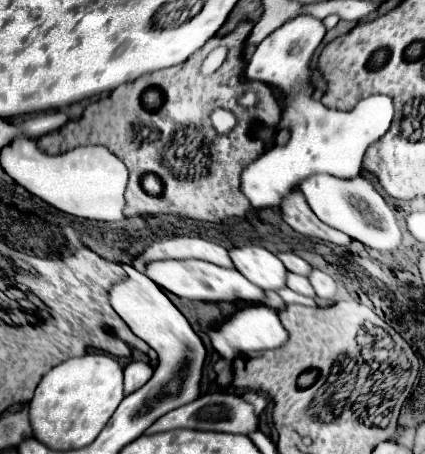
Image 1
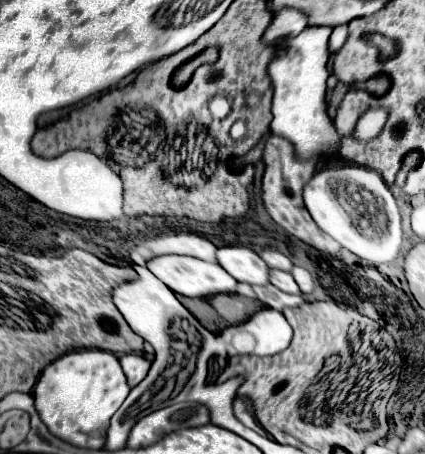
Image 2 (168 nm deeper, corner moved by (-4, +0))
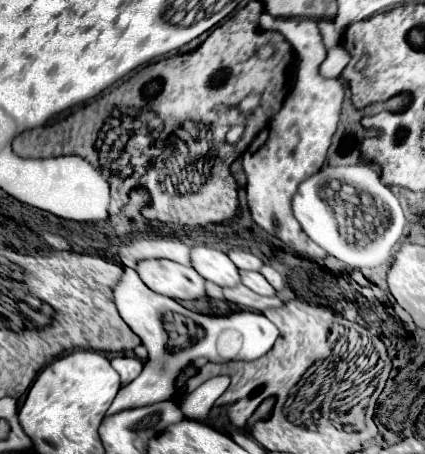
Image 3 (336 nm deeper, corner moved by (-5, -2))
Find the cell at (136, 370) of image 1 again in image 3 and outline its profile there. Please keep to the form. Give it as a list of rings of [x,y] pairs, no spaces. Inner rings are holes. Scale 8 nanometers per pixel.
[[[116,356],[110,360],[110,364],[116,368],[116,372],[120,374],[120,380],[124,384],[132,382],[144,368],[144,364],[138,358],[126,358],[126,356]]]

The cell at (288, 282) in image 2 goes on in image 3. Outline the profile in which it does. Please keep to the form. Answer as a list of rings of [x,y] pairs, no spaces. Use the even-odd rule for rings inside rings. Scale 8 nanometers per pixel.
[[[242,272],[242,284],[246,288],[250,288],[252,292],[256,294],[262,294],[262,296],[274,296],[274,288],[266,282],[266,278],[258,272]]]

